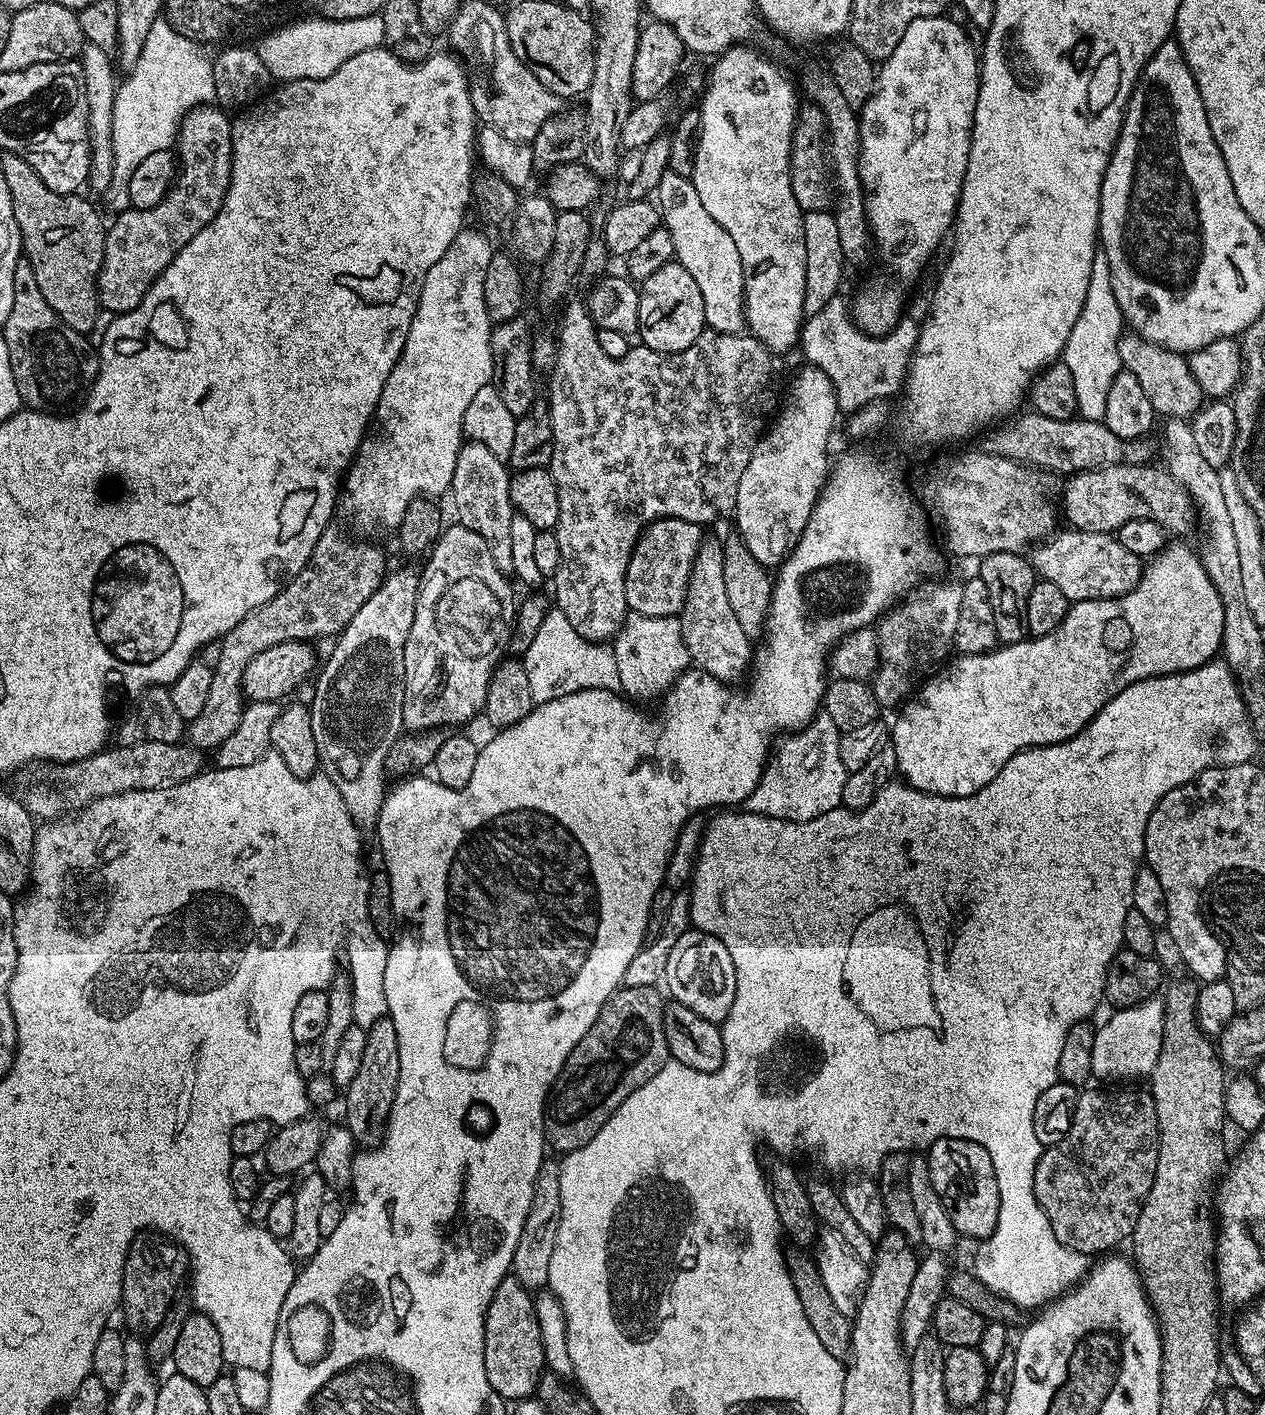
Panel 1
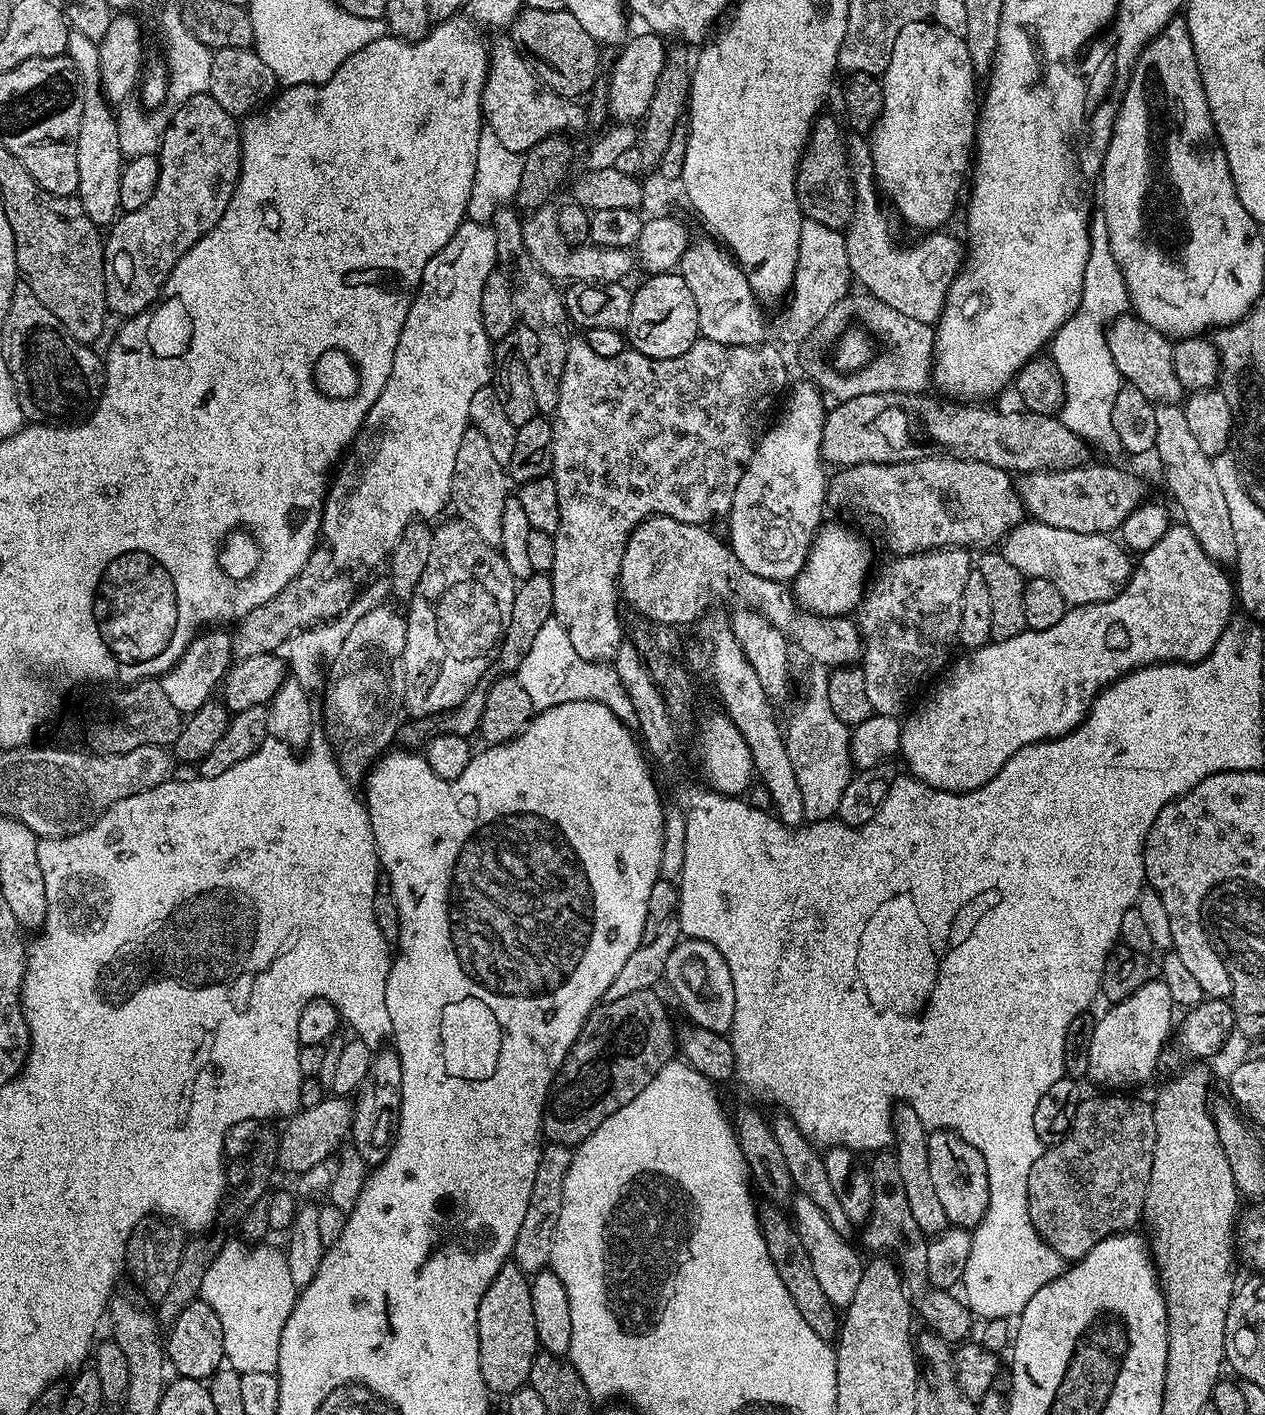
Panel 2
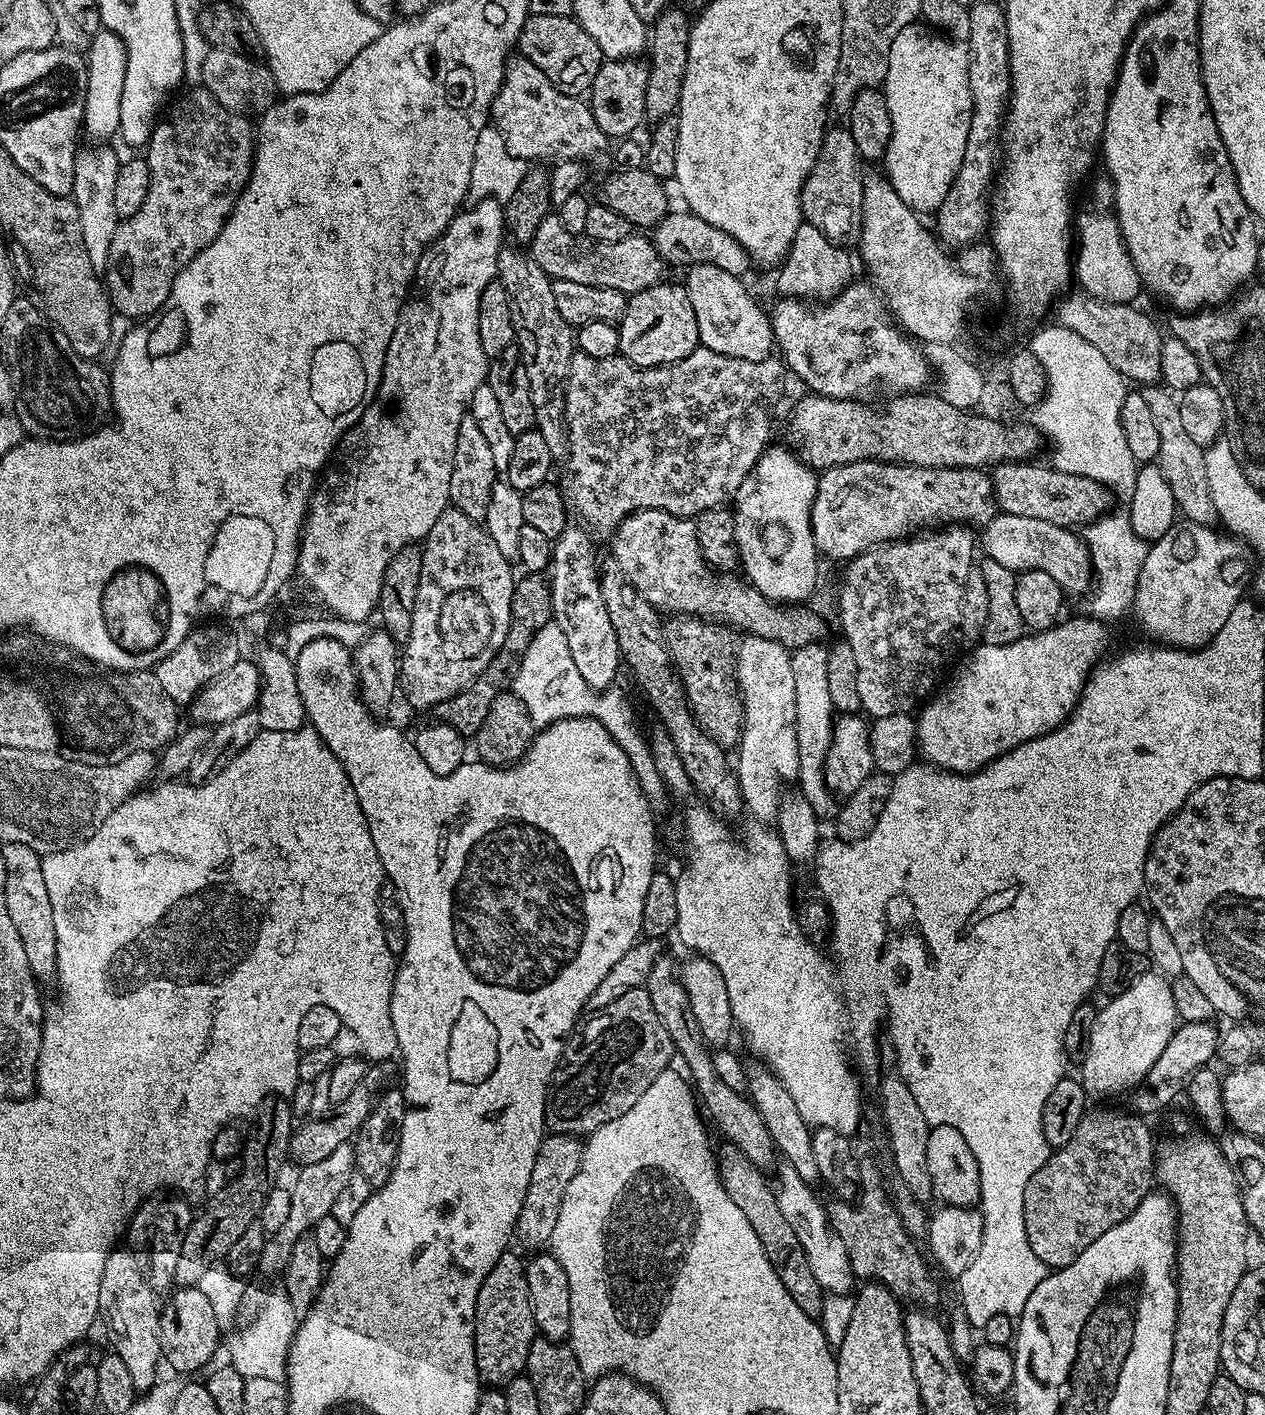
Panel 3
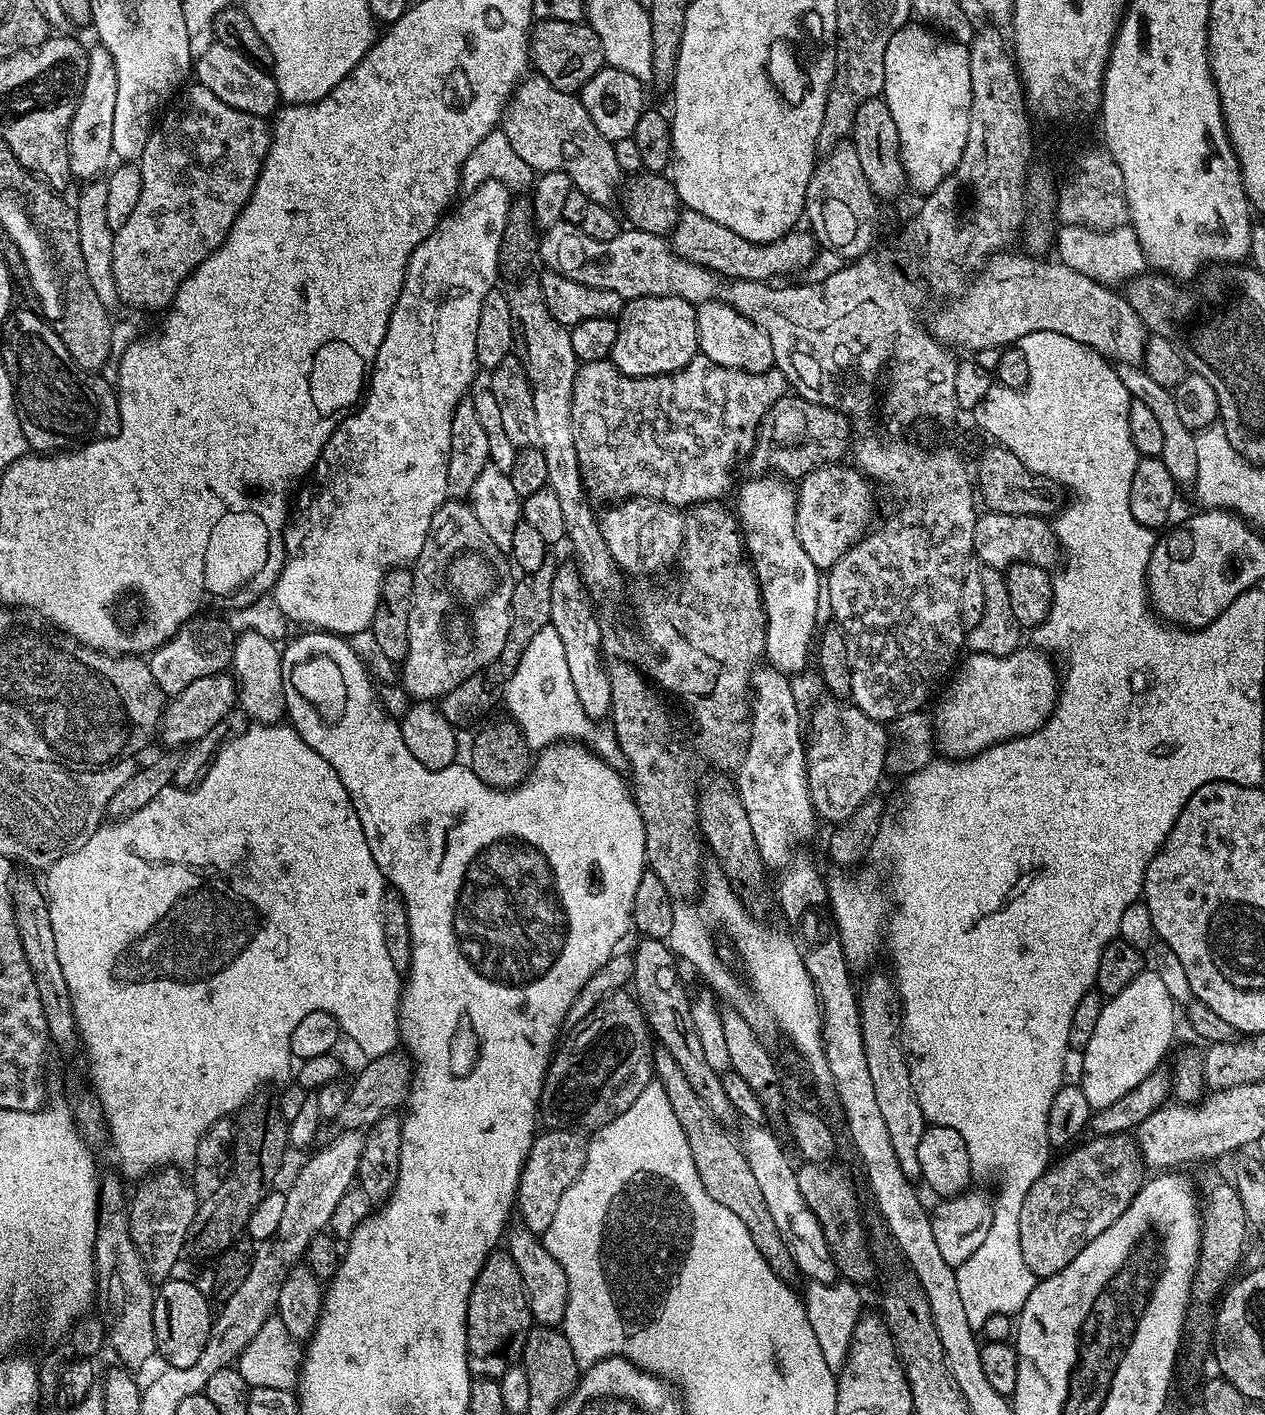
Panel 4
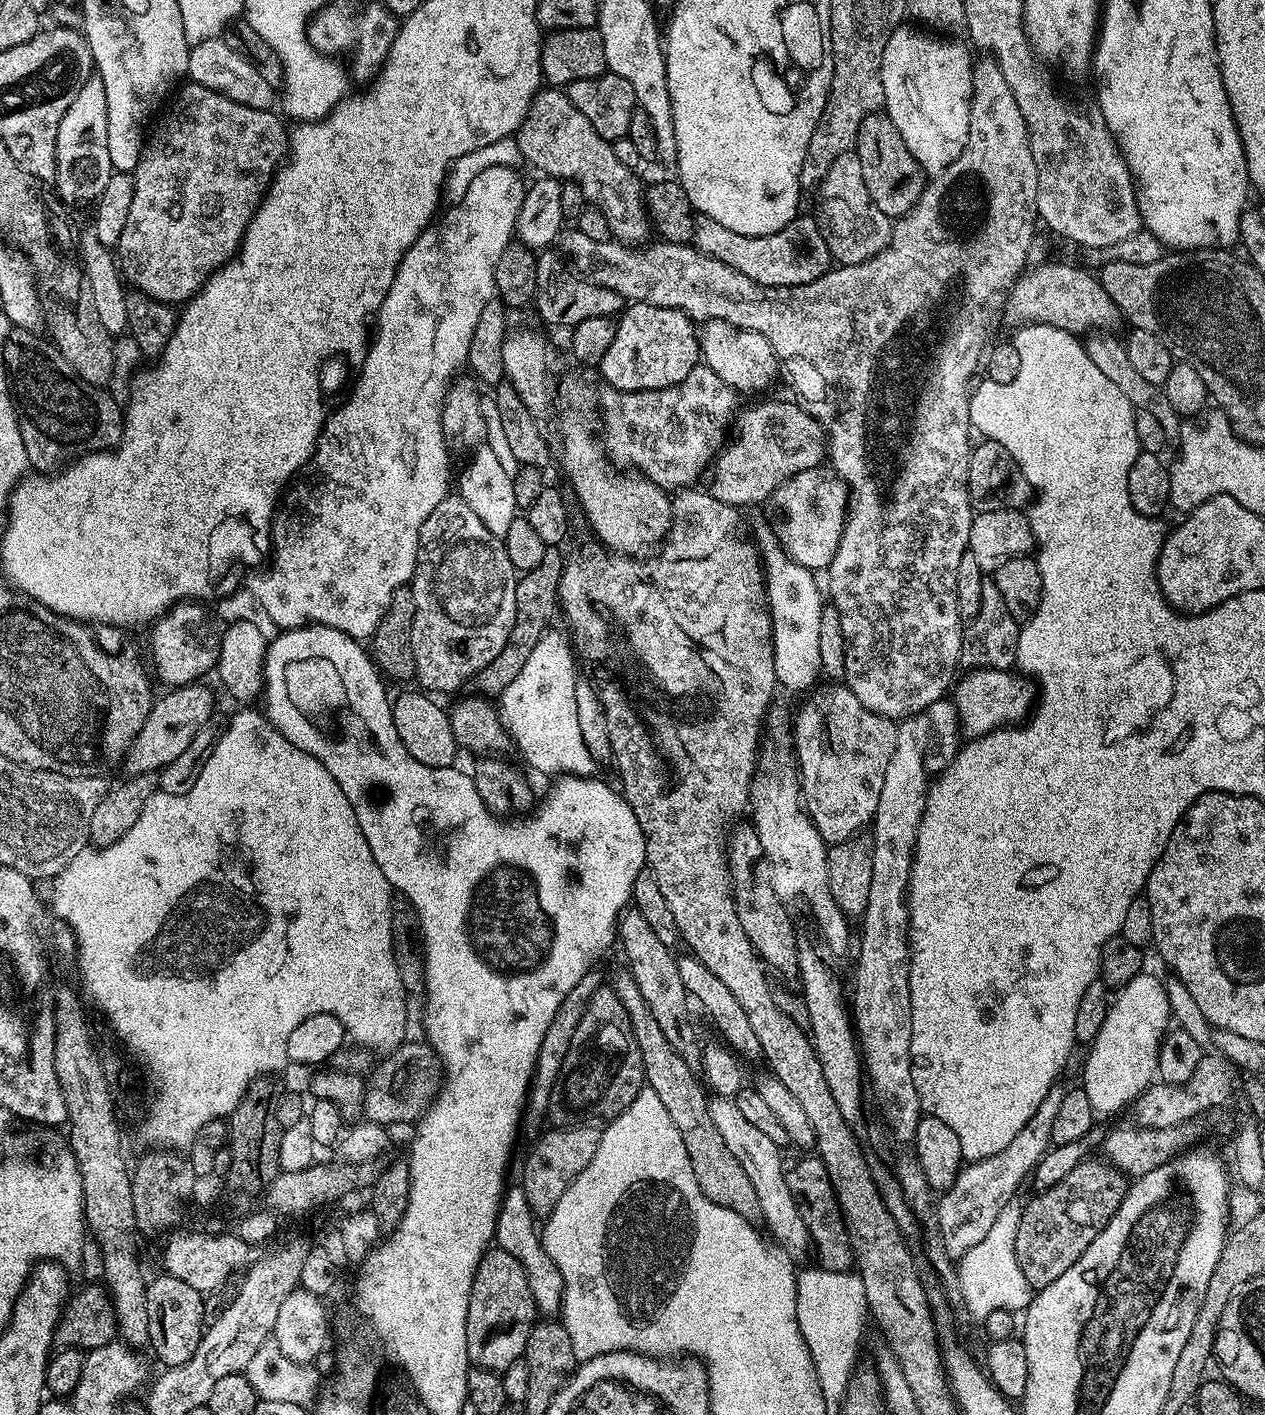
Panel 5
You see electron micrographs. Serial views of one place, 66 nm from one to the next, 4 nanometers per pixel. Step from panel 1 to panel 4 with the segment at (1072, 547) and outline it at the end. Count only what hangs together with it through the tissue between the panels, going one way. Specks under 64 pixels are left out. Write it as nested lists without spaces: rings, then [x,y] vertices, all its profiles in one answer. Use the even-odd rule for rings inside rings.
[[[989,511],[977,515],[972,550],[975,559],[979,560],[983,567],[1001,570],[1007,570],[1011,564],[1018,562],[1030,562],[1034,566],[1051,569],[1062,552],[1060,545],[1056,542],[1056,533],[1053,532],[1045,517]]]

